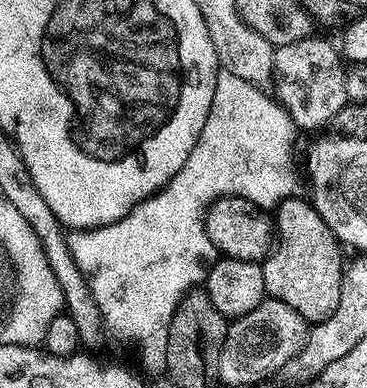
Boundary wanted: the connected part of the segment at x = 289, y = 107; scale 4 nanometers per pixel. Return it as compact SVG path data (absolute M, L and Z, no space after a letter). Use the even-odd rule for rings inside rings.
M317 37L295 40L295 44L283 44L273 52L272 85L277 86L275 96L302 131L328 127L335 112L350 103L345 83L346 63L334 43L333 47L327 39Z

